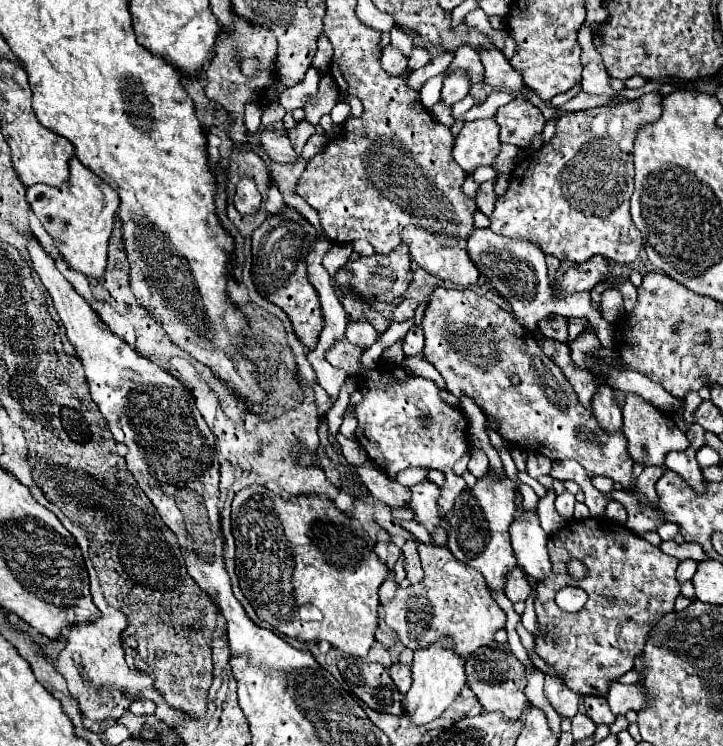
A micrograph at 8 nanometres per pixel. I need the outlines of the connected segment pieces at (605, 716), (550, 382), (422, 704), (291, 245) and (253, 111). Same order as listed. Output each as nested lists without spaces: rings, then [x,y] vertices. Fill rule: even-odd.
[[[586,696],[584,706],[586,706],[586,716],[592,718],[594,724],[610,726],[616,720],[616,716],[610,712],[608,702],[606,702],[604,696]]]
[[[436,288],[424,314],[422,330],[426,338],[424,354],[448,382],[448,390],[458,398],[462,394],[472,398],[482,412],[496,420],[496,426],[490,428],[498,428],[502,438],[506,438],[510,444],[528,446],[530,450],[548,456],[550,460],[574,458],[584,466],[588,476],[606,476],[614,482],[620,482],[624,490],[634,486],[634,460],[626,450],[626,436],[622,436],[622,432],[602,432],[602,428],[598,428],[598,420],[594,420],[592,408],[580,404],[574,388],[570,388],[570,382],[562,376],[560,368],[542,352],[538,342],[512,318],[512,314],[504,312],[486,296],[478,296],[472,290]],[[510,376],[518,376],[520,384],[512,386]]]
[[[450,638],[436,642],[426,650],[416,650],[412,662],[412,688],[406,692],[402,700],[402,708],[408,714],[410,722],[416,726],[428,724],[430,720],[438,718],[460,694],[462,686],[466,684],[464,660],[454,654]]]
[[[290,208],[282,216],[268,216],[252,234],[252,280],[258,294],[280,306],[294,328],[298,340],[314,350],[318,344],[318,334],[324,326],[324,318],[320,312],[320,302],[314,286],[308,282],[304,258],[308,254],[310,242],[314,240],[314,228],[304,220],[294,208]]]
[[[252,102],[252,104],[246,104],[246,128],[250,134],[258,132],[260,130],[260,116],[262,116],[262,110],[260,110],[260,104]]]

